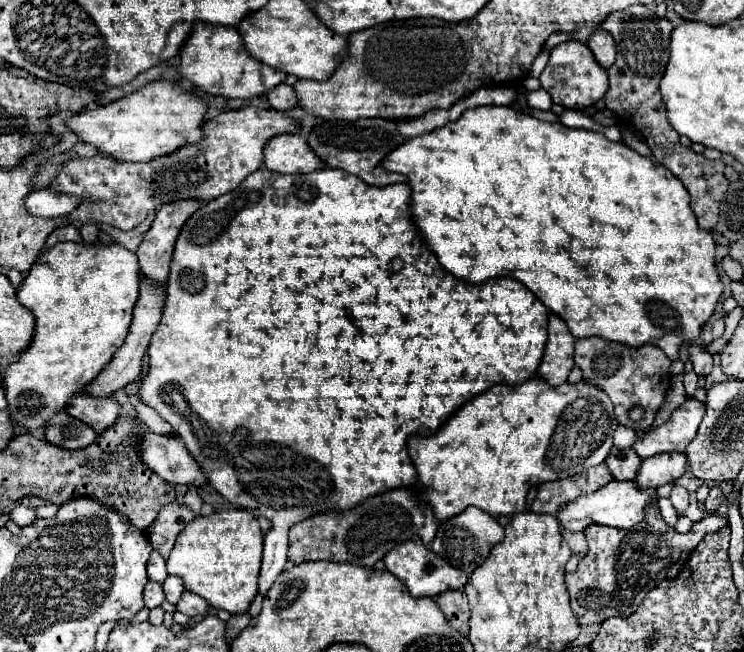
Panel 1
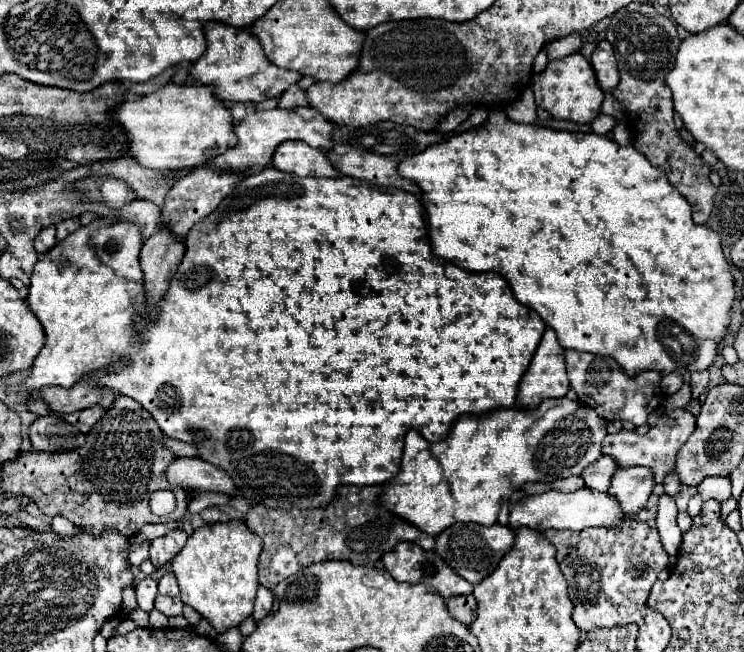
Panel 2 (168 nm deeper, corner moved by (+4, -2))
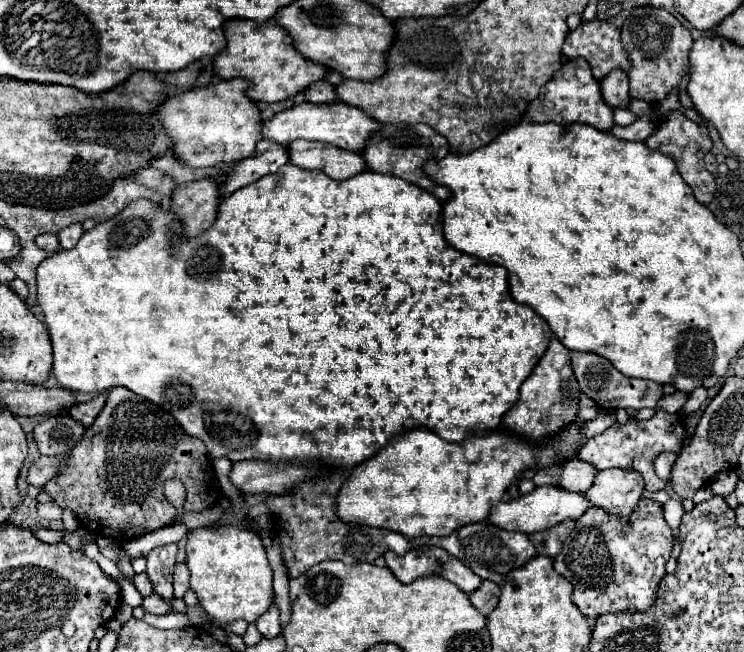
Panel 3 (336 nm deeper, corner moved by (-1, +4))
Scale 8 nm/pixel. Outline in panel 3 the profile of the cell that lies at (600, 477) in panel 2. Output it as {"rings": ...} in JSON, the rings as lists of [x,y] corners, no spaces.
{"rings":[[[574,458],[564,466],[558,488],[564,488],[568,492],[586,492],[592,486],[594,476],[596,476],[596,470],[590,464]]]}

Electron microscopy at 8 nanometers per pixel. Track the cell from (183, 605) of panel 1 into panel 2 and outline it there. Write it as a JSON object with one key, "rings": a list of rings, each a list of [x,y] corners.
{"rings":[[[157,596],[155,598],[155,610],[163,612],[165,616],[177,616],[183,612],[183,600],[181,598],[167,598],[167,596]]]}

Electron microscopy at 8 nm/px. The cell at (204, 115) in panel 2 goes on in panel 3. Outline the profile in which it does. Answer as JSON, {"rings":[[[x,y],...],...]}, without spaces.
{"rings":[[[244,78],[222,80],[204,88],[192,88],[190,92],[180,92],[164,100],[156,116],[160,118],[166,134],[174,140],[176,156],[182,164],[192,168],[216,166],[220,162],[234,164],[234,160],[244,160],[256,152],[260,138],[260,108],[254,100],[246,96],[250,82]]]}

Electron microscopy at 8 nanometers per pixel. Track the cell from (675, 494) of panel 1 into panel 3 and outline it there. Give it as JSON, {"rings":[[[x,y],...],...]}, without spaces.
{"rings":[[[662,452],[662,456],[654,460],[654,470],[662,480],[670,478],[670,470],[672,470],[672,464],[676,462],[676,456],[678,456],[676,452]]]}

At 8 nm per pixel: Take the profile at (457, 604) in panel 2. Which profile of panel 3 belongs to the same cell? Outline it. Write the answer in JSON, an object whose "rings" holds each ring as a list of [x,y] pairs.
{"rings":[[[484,580],[482,586],[474,594],[470,594],[472,606],[478,612],[482,612],[484,616],[488,616],[496,608],[498,600],[500,600],[500,586],[496,582],[490,582],[490,580]]]}

